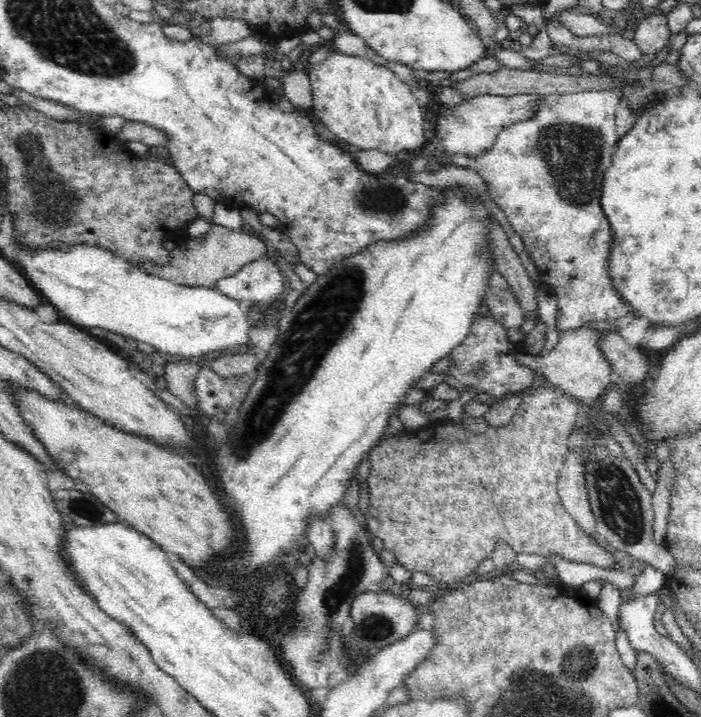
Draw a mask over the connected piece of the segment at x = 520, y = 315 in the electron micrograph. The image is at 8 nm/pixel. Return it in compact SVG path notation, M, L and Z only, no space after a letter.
M496 269L489 275L489 289L485 301L492 317L502 323L506 330L521 328L525 318L524 309L512 293L506 278Z

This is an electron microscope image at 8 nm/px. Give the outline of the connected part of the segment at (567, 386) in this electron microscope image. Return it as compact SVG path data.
M582 325L574 330L560 332L556 346L544 354L531 355L529 352L518 354L518 363L545 376L546 380L558 386L562 392L577 398L578 403L584 404L586 409L600 410L600 400L606 389L614 380L609 360L601 352L601 338L603 331Z

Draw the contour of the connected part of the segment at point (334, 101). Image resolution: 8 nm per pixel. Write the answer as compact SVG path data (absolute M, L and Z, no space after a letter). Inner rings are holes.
M331 50L319 66L307 65L314 114L339 141L360 150L378 149L390 155L424 148L429 142L430 135L422 128L425 110L411 91L413 84L400 80L388 68L336 50Z

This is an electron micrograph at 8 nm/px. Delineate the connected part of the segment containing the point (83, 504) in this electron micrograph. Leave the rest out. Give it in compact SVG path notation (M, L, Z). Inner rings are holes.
M69 485L53 493L57 509L73 524L96 528L106 522L117 522L118 516L90 493L80 492Z

